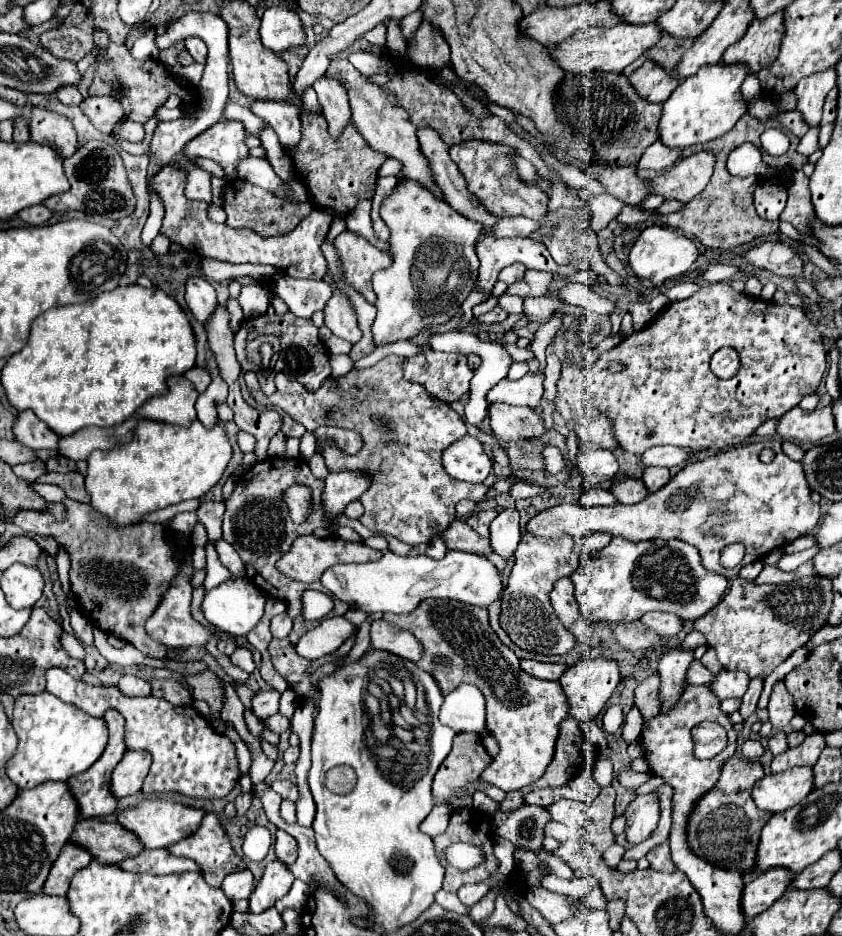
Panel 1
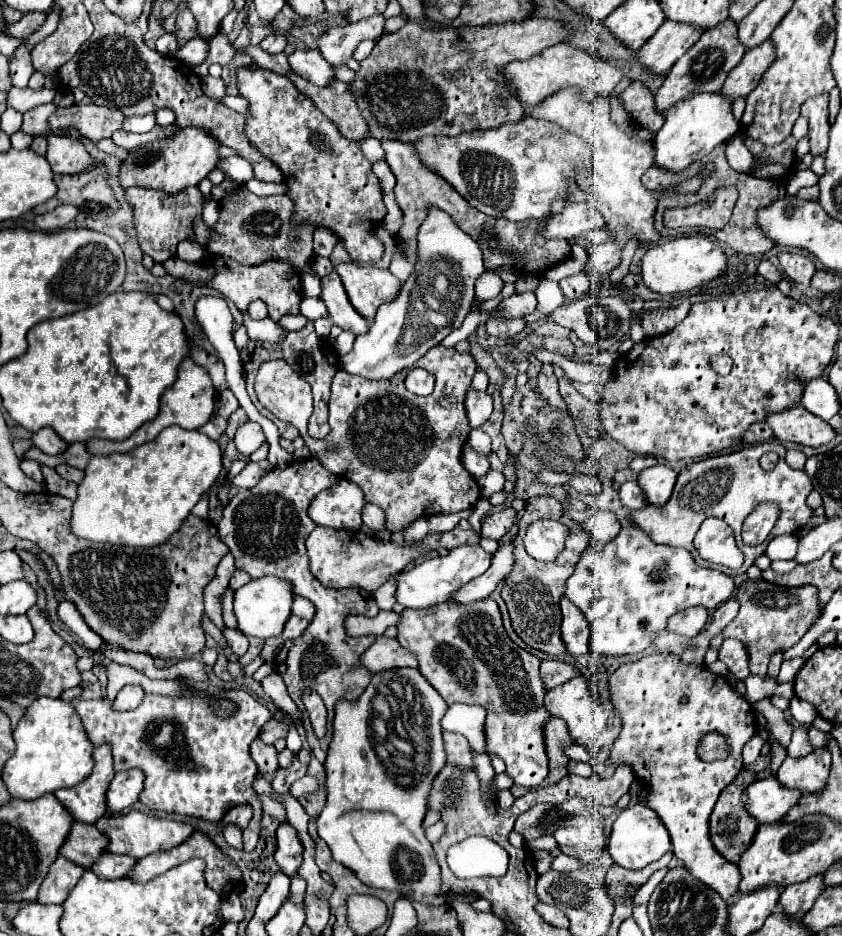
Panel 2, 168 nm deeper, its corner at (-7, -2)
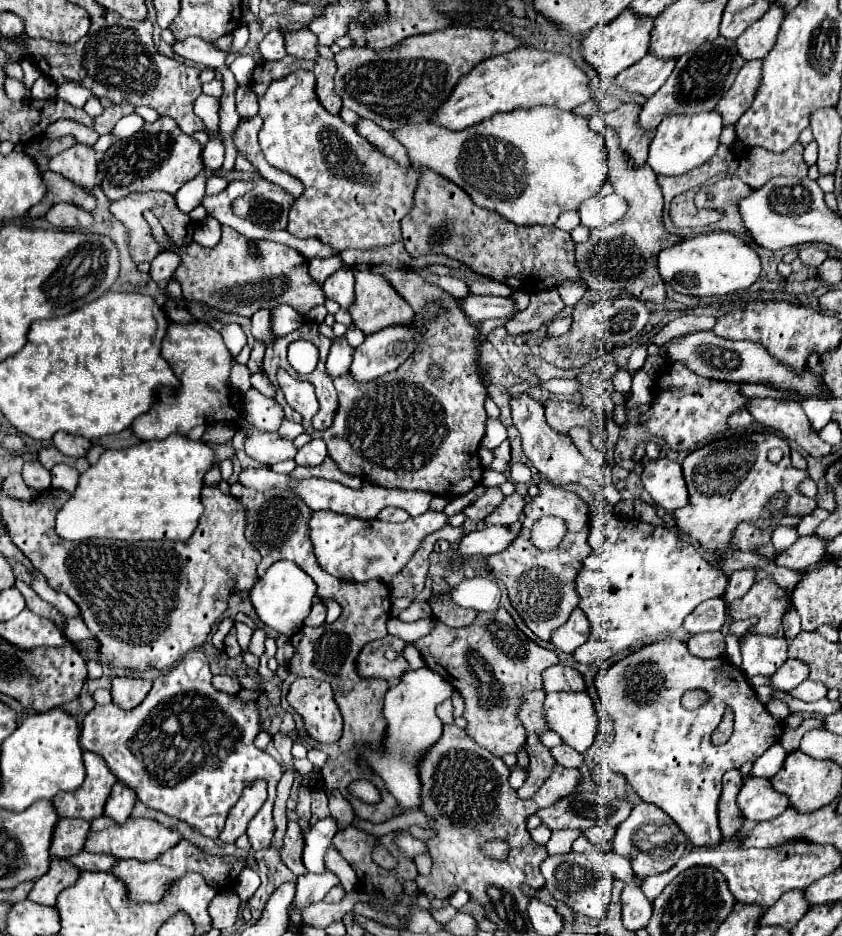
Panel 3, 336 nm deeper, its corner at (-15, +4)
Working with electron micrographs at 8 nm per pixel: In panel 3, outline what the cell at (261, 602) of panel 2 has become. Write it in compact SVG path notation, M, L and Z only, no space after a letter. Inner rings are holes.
M278 561L276 565L272 565L250 591L250 599L256 607L260 621L266 627L272 627L288 637L292 637L304 627L304 619L308 617L314 603L314 595L316 595L316 583L292 561Z

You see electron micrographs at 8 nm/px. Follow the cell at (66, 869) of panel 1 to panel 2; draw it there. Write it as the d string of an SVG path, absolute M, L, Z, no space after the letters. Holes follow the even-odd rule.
M58 857L52 865L50 871L40 887L40 895L38 901L40 903L64 903L64 899L68 897L68 893L72 891L72 887L78 883L78 879L82 877L84 867L72 863L70 859Z

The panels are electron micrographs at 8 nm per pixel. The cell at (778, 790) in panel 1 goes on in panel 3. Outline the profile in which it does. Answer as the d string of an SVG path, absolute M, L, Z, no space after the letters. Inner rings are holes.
M750 777L738 793L738 809L748 821L768 821L788 809L788 797L774 793L768 779Z

